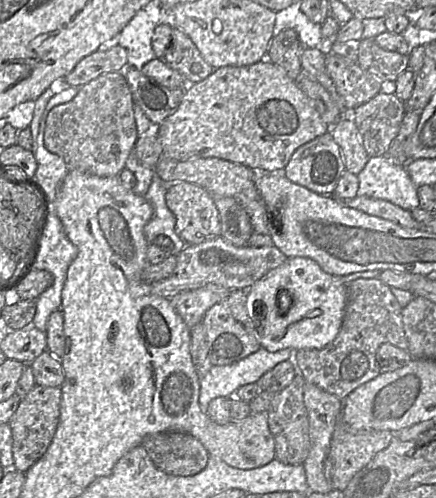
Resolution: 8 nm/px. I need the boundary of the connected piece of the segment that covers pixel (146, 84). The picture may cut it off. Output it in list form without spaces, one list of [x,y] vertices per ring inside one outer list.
[[[127,66],[122,72],[129,85],[134,104],[142,109],[154,125],[160,125],[179,107],[185,87],[167,88],[131,66]]]

